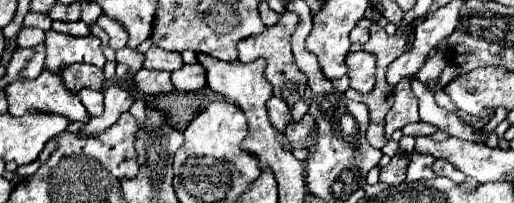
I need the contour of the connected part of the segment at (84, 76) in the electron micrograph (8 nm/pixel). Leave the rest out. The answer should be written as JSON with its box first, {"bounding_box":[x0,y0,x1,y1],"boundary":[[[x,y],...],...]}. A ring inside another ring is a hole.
{"bounding_box":[61,65,103,93],"boundary":[[[73,65],[67,67],[65,71],[61,71],[63,83],[71,93],[77,93],[81,89],[95,89],[101,91],[103,89],[103,71],[99,67],[93,65]]]}

